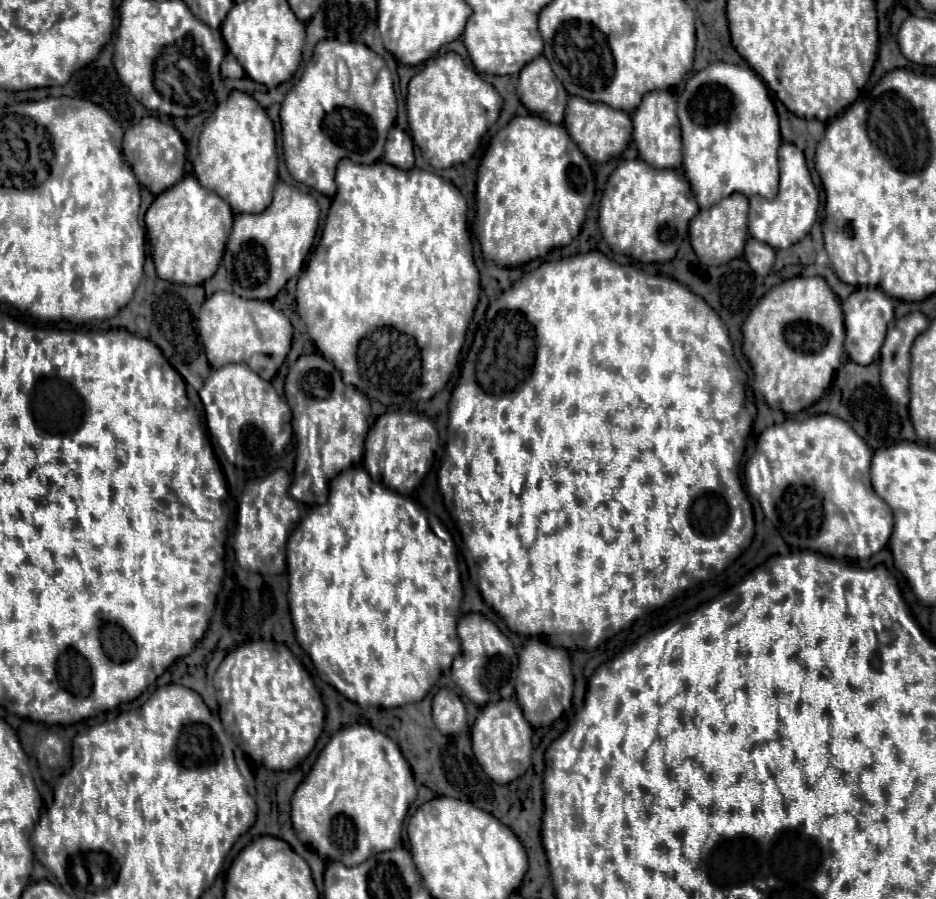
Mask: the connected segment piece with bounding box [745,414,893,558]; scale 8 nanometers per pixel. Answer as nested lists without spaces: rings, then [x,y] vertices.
[[[831,414],[811,416],[807,420],[785,420],[783,424],[769,426],[761,436],[759,435],[756,448],[759,450],[749,461],[752,463],[747,464],[745,478],[748,492],[758,498],[760,506],[765,498],[763,492],[773,489],[773,484],[775,484],[773,512],[775,512],[775,504],[781,500],[787,488],[807,486],[809,490],[815,492],[815,496],[821,498],[823,524],[817,536],[809,540],[809,548],[805,550],[815,550],[831,558],[869,558],[887,546],[891,530],[893,530],[893,514],[891,514],[891,508],[875,494],[871,484],[867,484],[869,482],[867,472],[871,464],[869,446],[865,444],[861,436],[857,436],[857,432],[845,420],[835,418]]]

